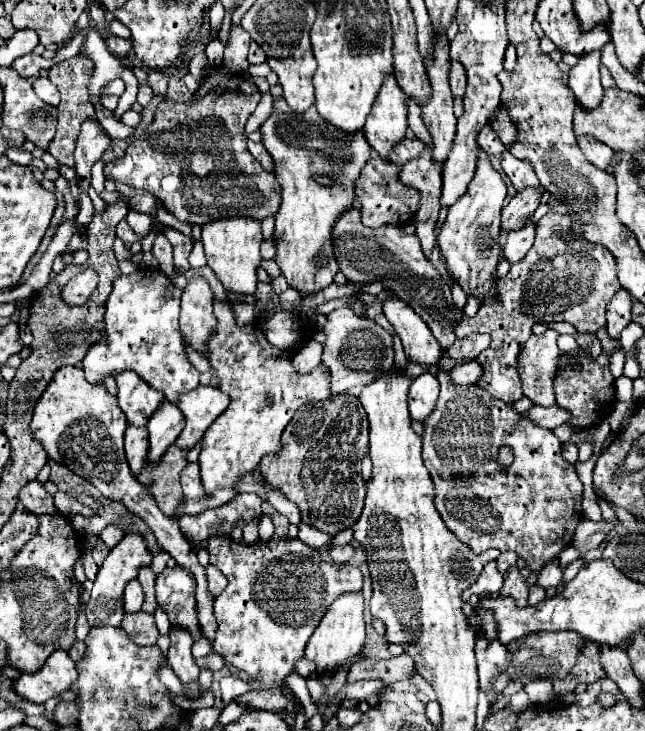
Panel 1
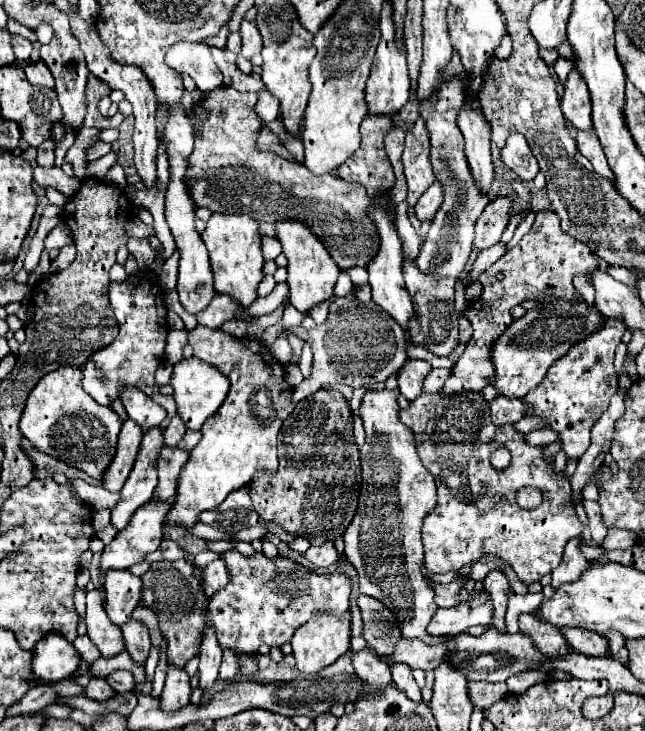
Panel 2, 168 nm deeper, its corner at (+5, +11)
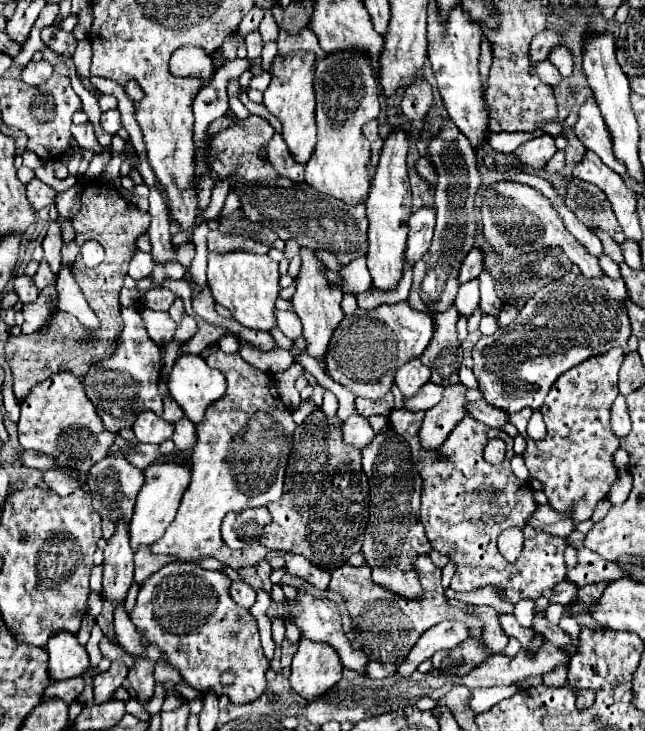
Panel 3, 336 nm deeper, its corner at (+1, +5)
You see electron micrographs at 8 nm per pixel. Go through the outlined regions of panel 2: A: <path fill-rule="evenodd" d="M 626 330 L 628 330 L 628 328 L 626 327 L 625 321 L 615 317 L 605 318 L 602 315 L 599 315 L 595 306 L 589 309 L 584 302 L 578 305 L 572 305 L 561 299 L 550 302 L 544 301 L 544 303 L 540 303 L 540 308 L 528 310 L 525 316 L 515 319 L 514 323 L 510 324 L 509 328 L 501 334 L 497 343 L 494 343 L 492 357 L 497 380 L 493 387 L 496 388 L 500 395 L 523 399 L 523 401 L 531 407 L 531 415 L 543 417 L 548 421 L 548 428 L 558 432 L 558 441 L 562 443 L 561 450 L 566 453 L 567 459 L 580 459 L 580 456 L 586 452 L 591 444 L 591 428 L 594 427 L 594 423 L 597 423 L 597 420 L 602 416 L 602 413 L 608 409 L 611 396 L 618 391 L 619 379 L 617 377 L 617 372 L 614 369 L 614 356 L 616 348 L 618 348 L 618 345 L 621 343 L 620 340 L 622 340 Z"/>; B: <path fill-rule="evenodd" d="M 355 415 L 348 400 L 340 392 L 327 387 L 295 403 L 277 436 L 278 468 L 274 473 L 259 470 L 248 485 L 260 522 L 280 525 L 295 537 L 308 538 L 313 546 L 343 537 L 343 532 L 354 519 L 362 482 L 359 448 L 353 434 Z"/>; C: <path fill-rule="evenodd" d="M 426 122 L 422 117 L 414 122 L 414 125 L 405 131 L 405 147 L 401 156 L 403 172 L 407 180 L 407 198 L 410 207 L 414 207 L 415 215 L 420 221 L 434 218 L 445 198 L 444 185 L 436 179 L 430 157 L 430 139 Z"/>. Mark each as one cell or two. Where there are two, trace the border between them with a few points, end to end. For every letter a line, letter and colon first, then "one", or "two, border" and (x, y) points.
A: two, border (605, 318), (590, 333), (578, 340), (558, 357), (547, 368), (545, 376), (522, 398)
B: one
C: two, border (436, 180), (421, 194), (413, 206)

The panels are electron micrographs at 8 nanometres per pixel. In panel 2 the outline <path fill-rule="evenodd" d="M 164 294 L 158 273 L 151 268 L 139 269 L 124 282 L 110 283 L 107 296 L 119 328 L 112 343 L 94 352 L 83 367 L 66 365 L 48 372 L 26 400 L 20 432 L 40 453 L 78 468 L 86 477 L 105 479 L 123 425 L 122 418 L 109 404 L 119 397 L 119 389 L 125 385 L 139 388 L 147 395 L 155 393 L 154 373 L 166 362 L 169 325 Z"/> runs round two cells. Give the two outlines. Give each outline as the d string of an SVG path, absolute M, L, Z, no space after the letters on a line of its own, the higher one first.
M151 268L139 269L124 282L110 283L107 296L119 332L111 344L94 352L82 367L81 385L98 404L109 406L115 397L119 397L121 386L125 385L139 388L147 395L156 392L154 373L161 363L166 362L165 348L169 333L164 294L158 273Z
M61 366L41 378L24 405L19 428L25 439L46 455L102 481L113 463L123 421L109 406L98 404L81 385L82 367Z

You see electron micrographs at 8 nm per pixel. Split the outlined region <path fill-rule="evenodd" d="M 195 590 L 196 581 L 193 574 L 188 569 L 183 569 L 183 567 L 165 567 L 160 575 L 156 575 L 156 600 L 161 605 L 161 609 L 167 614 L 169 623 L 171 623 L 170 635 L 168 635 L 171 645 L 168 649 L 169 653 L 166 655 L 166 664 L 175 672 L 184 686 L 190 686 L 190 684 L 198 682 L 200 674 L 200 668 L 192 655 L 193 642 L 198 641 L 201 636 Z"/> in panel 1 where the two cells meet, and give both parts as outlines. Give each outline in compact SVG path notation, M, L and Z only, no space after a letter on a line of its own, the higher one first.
M175 566L173 568L165 567L160 575L156 575L156 600L161 609L165 611L169 618L170 627L186 629L191 632L194 641L198 641L201 636L201 629L198 622L197 602L195 596L196 581L188 569Z
M172 627L168 636L171 645L166 655L166 664L175 672L184 686L198 682L200 668L192 655L194 640L191 632L183 628Z

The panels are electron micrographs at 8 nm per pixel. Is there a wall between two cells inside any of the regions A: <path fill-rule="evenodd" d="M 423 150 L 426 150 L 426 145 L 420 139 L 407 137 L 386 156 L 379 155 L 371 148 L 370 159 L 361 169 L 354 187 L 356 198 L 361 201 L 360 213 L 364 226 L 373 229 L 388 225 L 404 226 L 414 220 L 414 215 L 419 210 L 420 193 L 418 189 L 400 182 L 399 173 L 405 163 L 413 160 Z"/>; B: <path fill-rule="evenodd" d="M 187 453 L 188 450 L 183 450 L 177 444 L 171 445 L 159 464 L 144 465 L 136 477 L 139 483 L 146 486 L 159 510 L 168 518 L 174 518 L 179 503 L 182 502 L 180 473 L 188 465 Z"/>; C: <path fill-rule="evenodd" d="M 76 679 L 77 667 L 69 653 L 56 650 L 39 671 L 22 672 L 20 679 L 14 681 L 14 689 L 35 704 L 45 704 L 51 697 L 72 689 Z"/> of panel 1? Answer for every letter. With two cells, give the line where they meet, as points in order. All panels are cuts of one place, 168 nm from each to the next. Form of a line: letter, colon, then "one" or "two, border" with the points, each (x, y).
A: one
B: one
C: one

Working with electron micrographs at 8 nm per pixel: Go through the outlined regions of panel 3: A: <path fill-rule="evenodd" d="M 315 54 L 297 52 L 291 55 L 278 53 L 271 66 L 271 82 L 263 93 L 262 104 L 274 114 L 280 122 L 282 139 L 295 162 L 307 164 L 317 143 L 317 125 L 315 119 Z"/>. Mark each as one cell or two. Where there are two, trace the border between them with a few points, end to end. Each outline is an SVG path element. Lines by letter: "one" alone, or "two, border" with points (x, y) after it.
A: one

